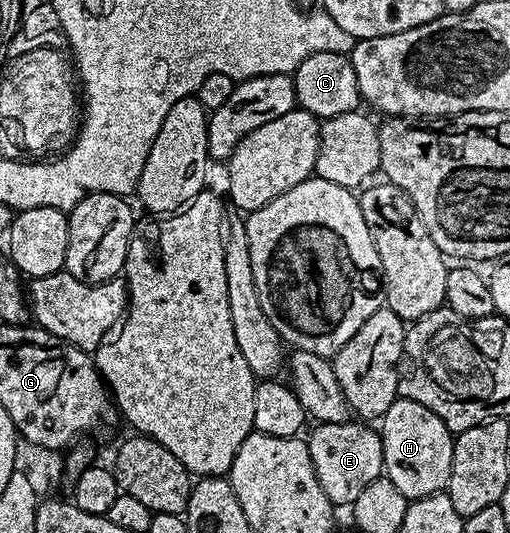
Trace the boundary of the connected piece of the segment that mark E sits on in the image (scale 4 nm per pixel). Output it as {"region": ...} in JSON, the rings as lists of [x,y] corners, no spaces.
{"region":[[[354,420],[345,423],[325,423],[324,425],[316,424],[315,430],[312,431],[311,437],[306,438],[309,447],[309,455],[313,463],[313,471],[317,477],[317,483],[321,485],[321,491],[325,493],[332,506],[350,507],[354,505],[357,495],[361,495],[361,491],[365,491],[365,487],[369,487],[369,483],[373,483],[383,473],[383,439],[378,432],[375,433],[370,429],[370,424],[359,423],[363,425],[355,425]]]}

